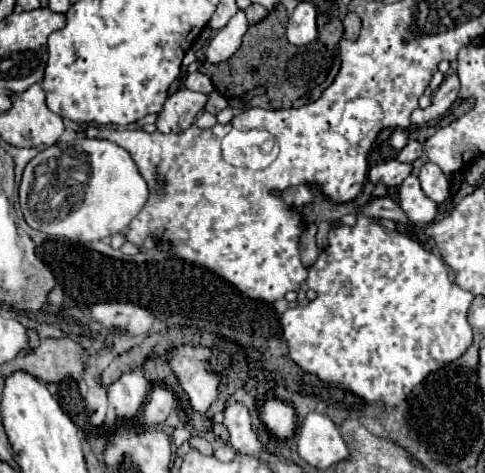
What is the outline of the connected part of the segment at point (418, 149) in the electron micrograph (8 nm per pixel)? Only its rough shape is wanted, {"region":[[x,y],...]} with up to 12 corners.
{"region":[[416,140],[402,148],[400,162],[414,162],[422,156],[422,144]]}

